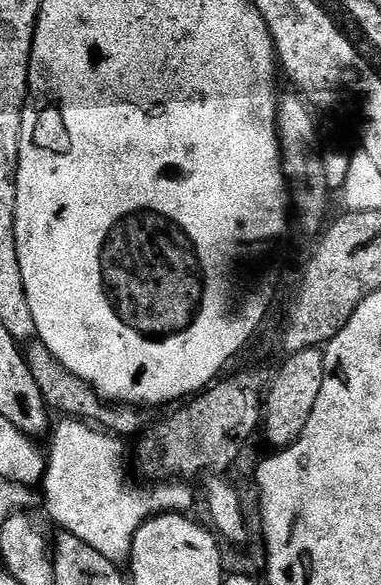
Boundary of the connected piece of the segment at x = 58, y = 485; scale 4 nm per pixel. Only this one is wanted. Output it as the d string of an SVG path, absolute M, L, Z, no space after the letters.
M62 417L61 423L54 425L51 430L51 437L48 439L49 446L47 445L47 465L45 467L45 480L43 483L43 491L45 490L45 508L50 516L62 526L69 534L74 534L79 541L85 545L85 548L99 552L102 559L106 563L121 562L121 564L128 563L129 555L133 552L133 537L135 532L139 532L139 528L143 525L148 518L154 518L157 514L185 514L193 506L193 490L188 481L185 480L157 480L152 484L145 484L149 486L136 486L135 483L129 482L129 474L125 471L125 446L126 443L118 438L116 434L110 434L96 425L88 422L83 422L79 418Z

